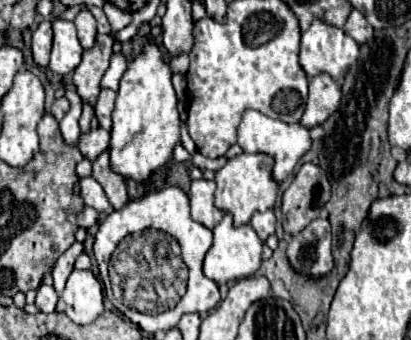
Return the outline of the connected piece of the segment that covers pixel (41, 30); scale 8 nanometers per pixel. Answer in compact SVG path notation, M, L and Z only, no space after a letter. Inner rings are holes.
M42 20L40 26L36 28L36 32L32 34L32 54L34 54L34 62L42 68L48 66L48 58L50 58L50 48L52 48L52 20Z

